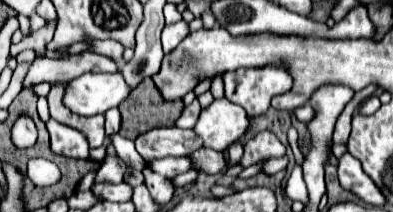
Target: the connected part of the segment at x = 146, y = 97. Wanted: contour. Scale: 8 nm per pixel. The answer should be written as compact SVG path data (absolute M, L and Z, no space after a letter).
M145 79L135 91L131 91L131 95L119 105L121 109L122 122L119 134L135 140L135 135L141 135L143 131L149 131L153 127L173 127L173 123L177 121L177 117L183 111L183 103L181 101L165 101L159 91L155 91L155 83L151 79Z

